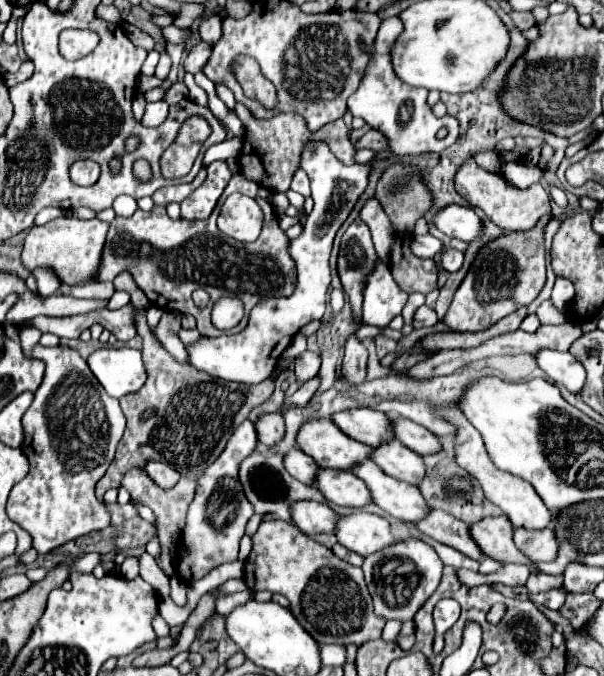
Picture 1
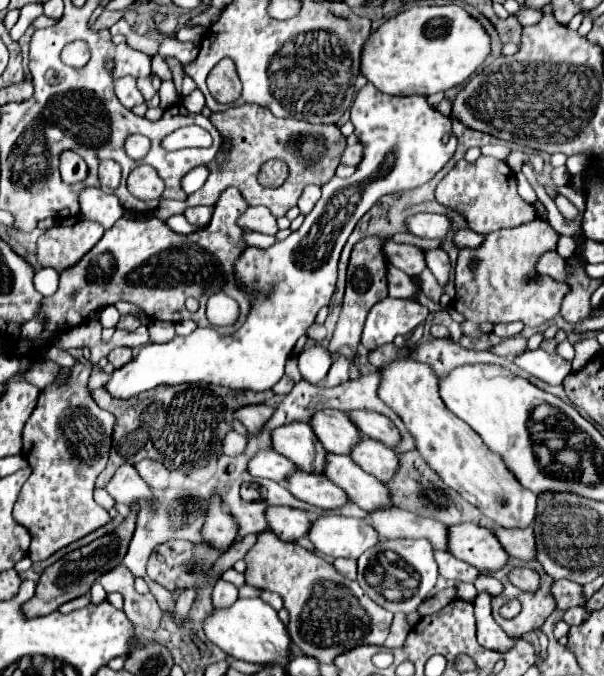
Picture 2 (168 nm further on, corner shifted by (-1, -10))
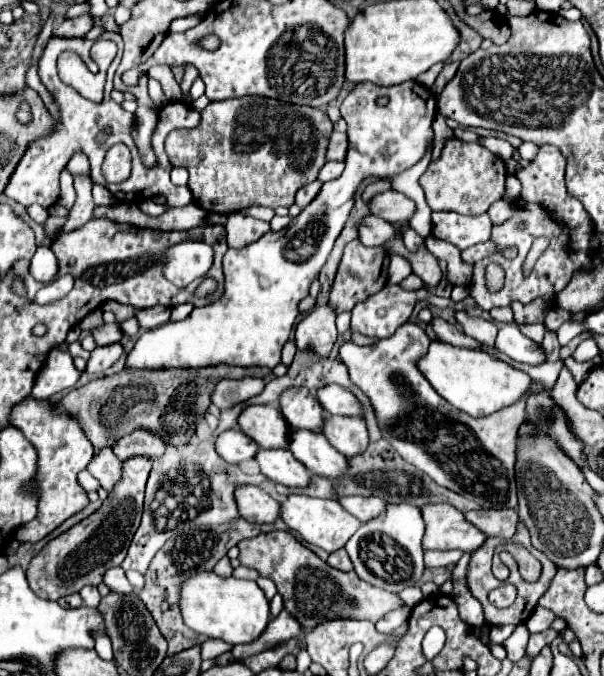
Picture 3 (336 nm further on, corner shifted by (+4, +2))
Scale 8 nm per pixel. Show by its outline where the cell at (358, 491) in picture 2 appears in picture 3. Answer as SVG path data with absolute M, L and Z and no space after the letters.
M291 430L289 448L287 448L311 474L325 478L335 478L345 474L347 458L339 454L325 436L307 430Z

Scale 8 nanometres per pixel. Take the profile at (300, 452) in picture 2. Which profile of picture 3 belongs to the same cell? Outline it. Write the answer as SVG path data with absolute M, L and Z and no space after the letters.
M273 404L247 406L241 410L237 422L259 448L287 448L289 444L289 424Z

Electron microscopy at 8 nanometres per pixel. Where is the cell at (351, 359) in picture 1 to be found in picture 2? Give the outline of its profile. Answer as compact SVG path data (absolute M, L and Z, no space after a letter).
M366 236L352 248L352 254L350 254L344 304L342 304L342 312L340 312L334 336L330 340L334 350L340 350L344 344L348 344L352 348L352 352L358 354L358 344L360 344L360 338L362 338L364 320L366 320L370 308L378 300L382 300L384 296L388 296L388 288L386 288L386 262L384 262L384 256L382 256L380 238L378 236Z

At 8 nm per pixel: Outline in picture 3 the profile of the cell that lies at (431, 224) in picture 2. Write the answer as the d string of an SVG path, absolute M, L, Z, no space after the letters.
M385 190L385 192L375 194L367 206L371 214L387 220L393 226L405 224L415 212L415 202L395 190Z

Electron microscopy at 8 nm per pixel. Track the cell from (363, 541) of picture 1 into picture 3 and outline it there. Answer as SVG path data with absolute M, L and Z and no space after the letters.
M287 496L281 502L281 520L295 532L301 534L301 538L309 544L315 544L329 554L343 548L345 542L357 532L361 522L345 512L337 500L321 500L321 498L309 498L309 496Z

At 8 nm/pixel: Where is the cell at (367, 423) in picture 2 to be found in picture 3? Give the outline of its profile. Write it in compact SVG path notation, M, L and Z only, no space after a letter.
M329 384L323 386L315 392L319 404L323 406L323 410L327 410L329 414L341 414L341 416L363 416L361 404L357 402L357 398L347 390L341 388L339 384Z

